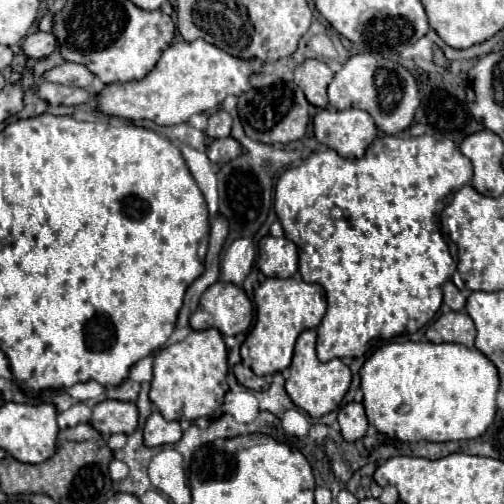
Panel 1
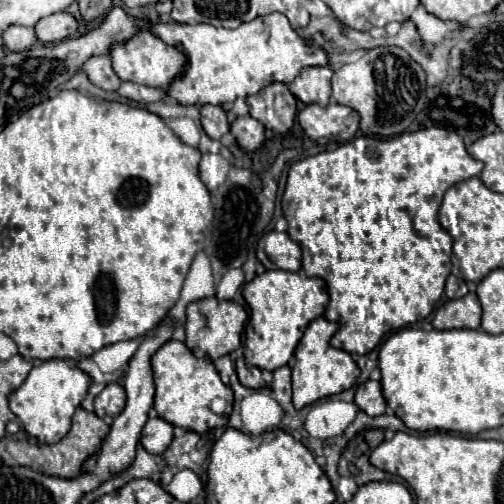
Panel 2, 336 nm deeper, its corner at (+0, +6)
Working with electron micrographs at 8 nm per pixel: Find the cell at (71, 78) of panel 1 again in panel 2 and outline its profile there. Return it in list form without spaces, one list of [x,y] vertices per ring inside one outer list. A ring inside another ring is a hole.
[[[93,56],[83,64],[85,74],[89,76],[89,80],[103,88],[103,90],[117,90],[121,86],[119,76],[113,72],[111,66],[111,58],[109,56]]]

